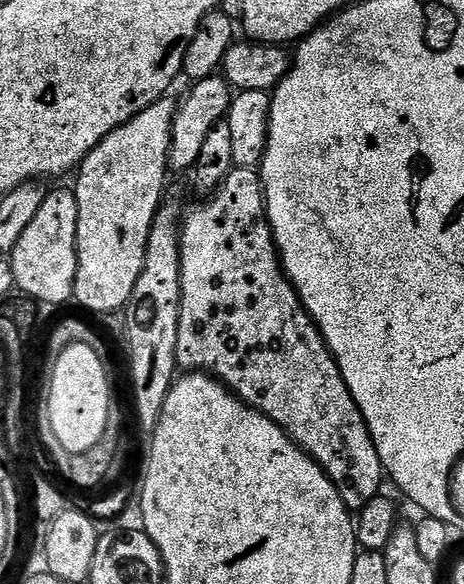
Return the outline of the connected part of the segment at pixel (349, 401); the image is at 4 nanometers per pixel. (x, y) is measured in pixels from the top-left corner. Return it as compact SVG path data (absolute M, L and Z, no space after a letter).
M234 167L234 169L227 175L227 179L221 182L221 185L217 188L216 193L212 194L212 196L210 196L206 201L209 202L207 202L202 209L193 209L190 213L188 210L188 212L184 214L183 224L181 227L181 314L179 315L179 335L177 336L178 366L185 371L200 371L203 373L208 373L211 377L216 377L217 380L220 381L222 385L227 386L232 393L240 399L240 401L250 405L253 409L258 409L258 411L260 411L263 415L270 417L273 422L276 423L276 425L278 425L279 428L281 428L283 432L287 434L287 436L289 436L289 438L291 438L291 440L293 440L293 442L295 442L296 445L302 449L302 451L304 451L304 453L309 454L309 456L312 457L318 465L320 465L321 470L323 470L323 472L337 484L337 488L341 491L341 498L343 499L343 503L346 507L351 511L360 511L360 509L367 503L371 503L371 499L375 499L382 492L381 477L383 481L383 470L381 467L381 460L379 459L379 451L375 447L375 443L371 439L371 431L367 427L367 423L363 419L363 415L359 411L359 407L355 403L355 399L351 395L351 391L347 387L347 383L339 371L337 360L335 360L331 355L331 351L327 347L327 343L323 339L323 335L317 330L317 325L312 321L312 319L309 318L309 312L301 306L301 300L297 297L297 292L294 291L292 283L289 282L288 277L286 277L284 272L282 272L281 258L277 251L277 244L273 241L273 232L269 226L269 216L265 213L265 189L261 186L260 172L258 172L256 168L242 169L240 167Z

